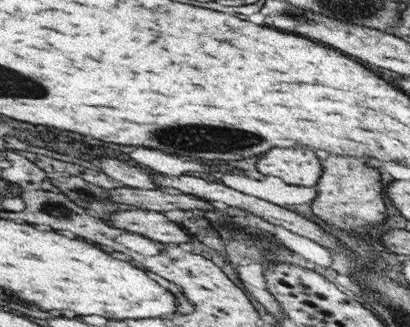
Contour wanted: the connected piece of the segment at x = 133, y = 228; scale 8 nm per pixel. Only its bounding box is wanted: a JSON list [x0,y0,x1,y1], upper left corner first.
[105,210,191,244]

